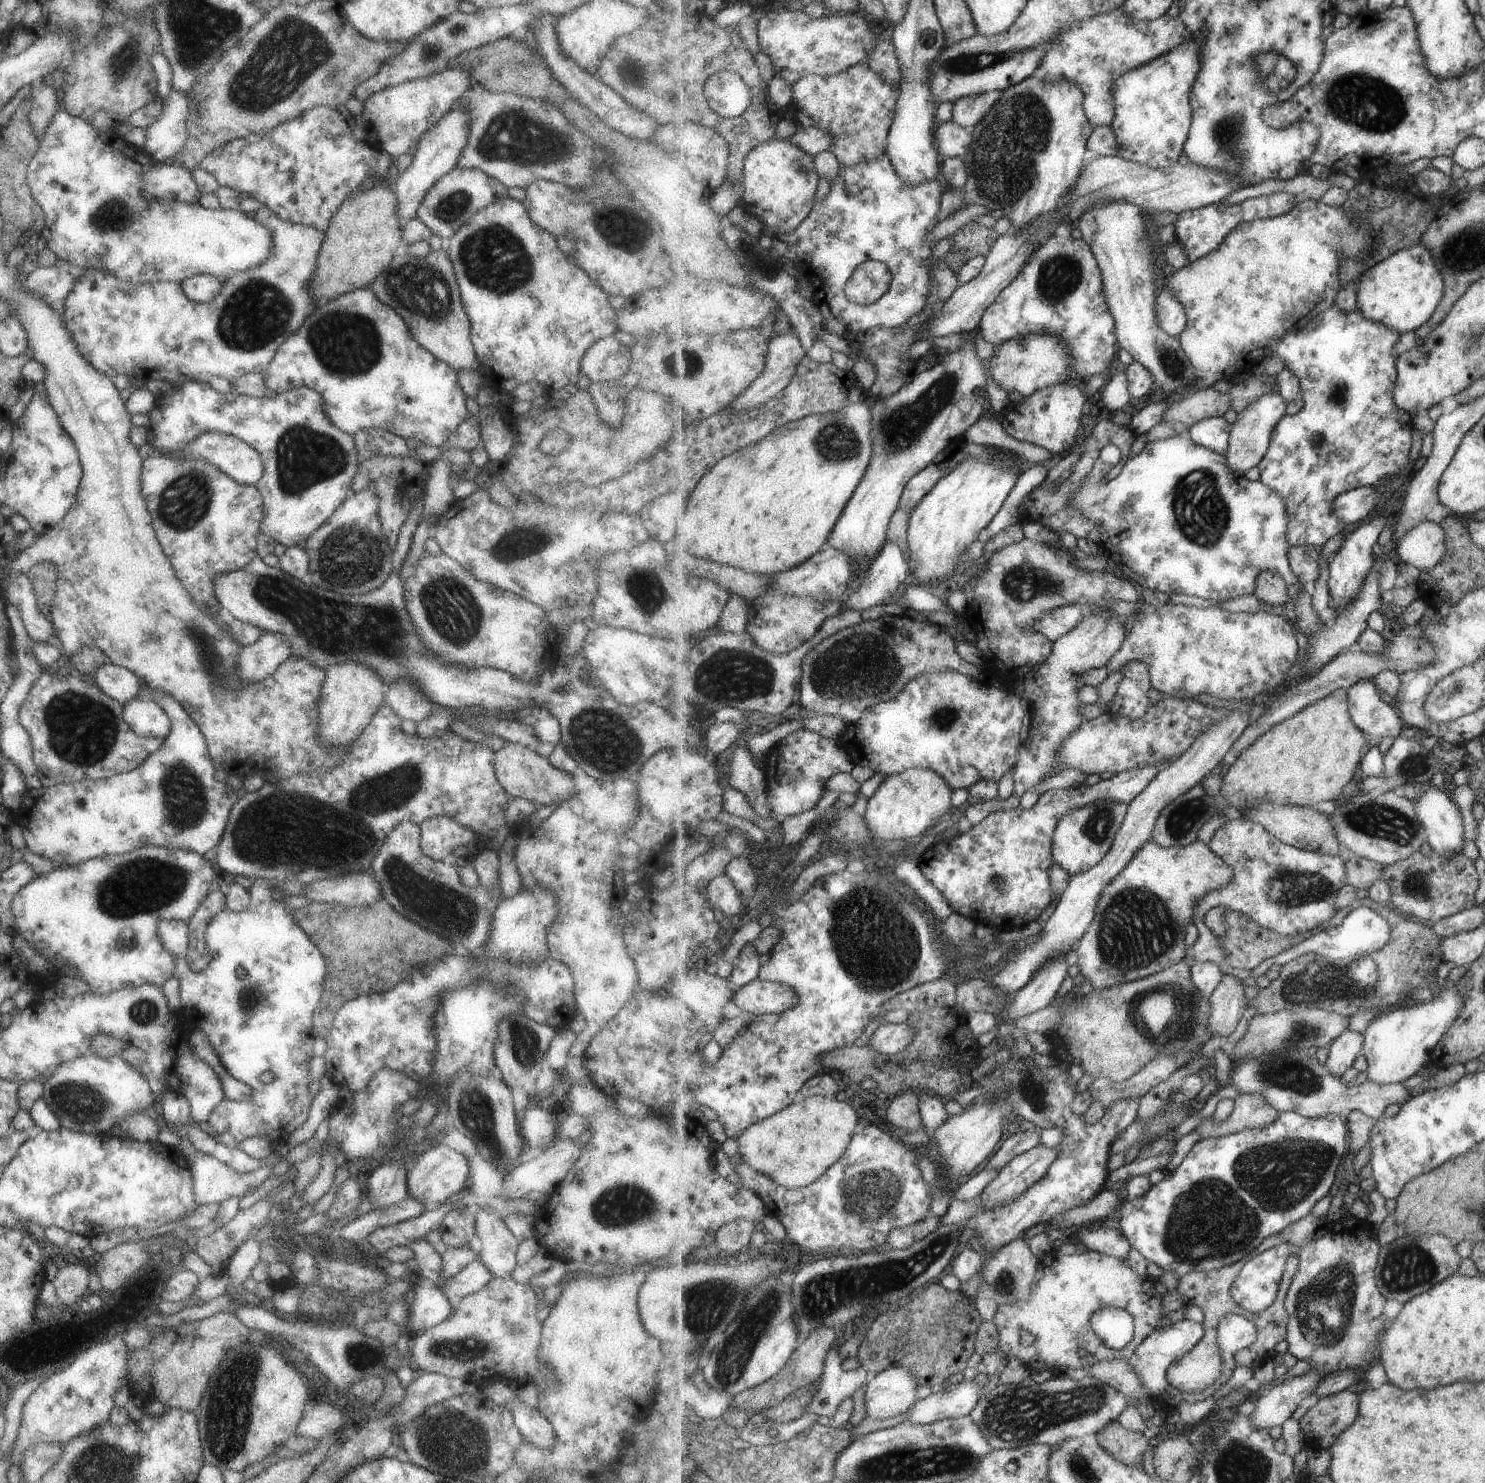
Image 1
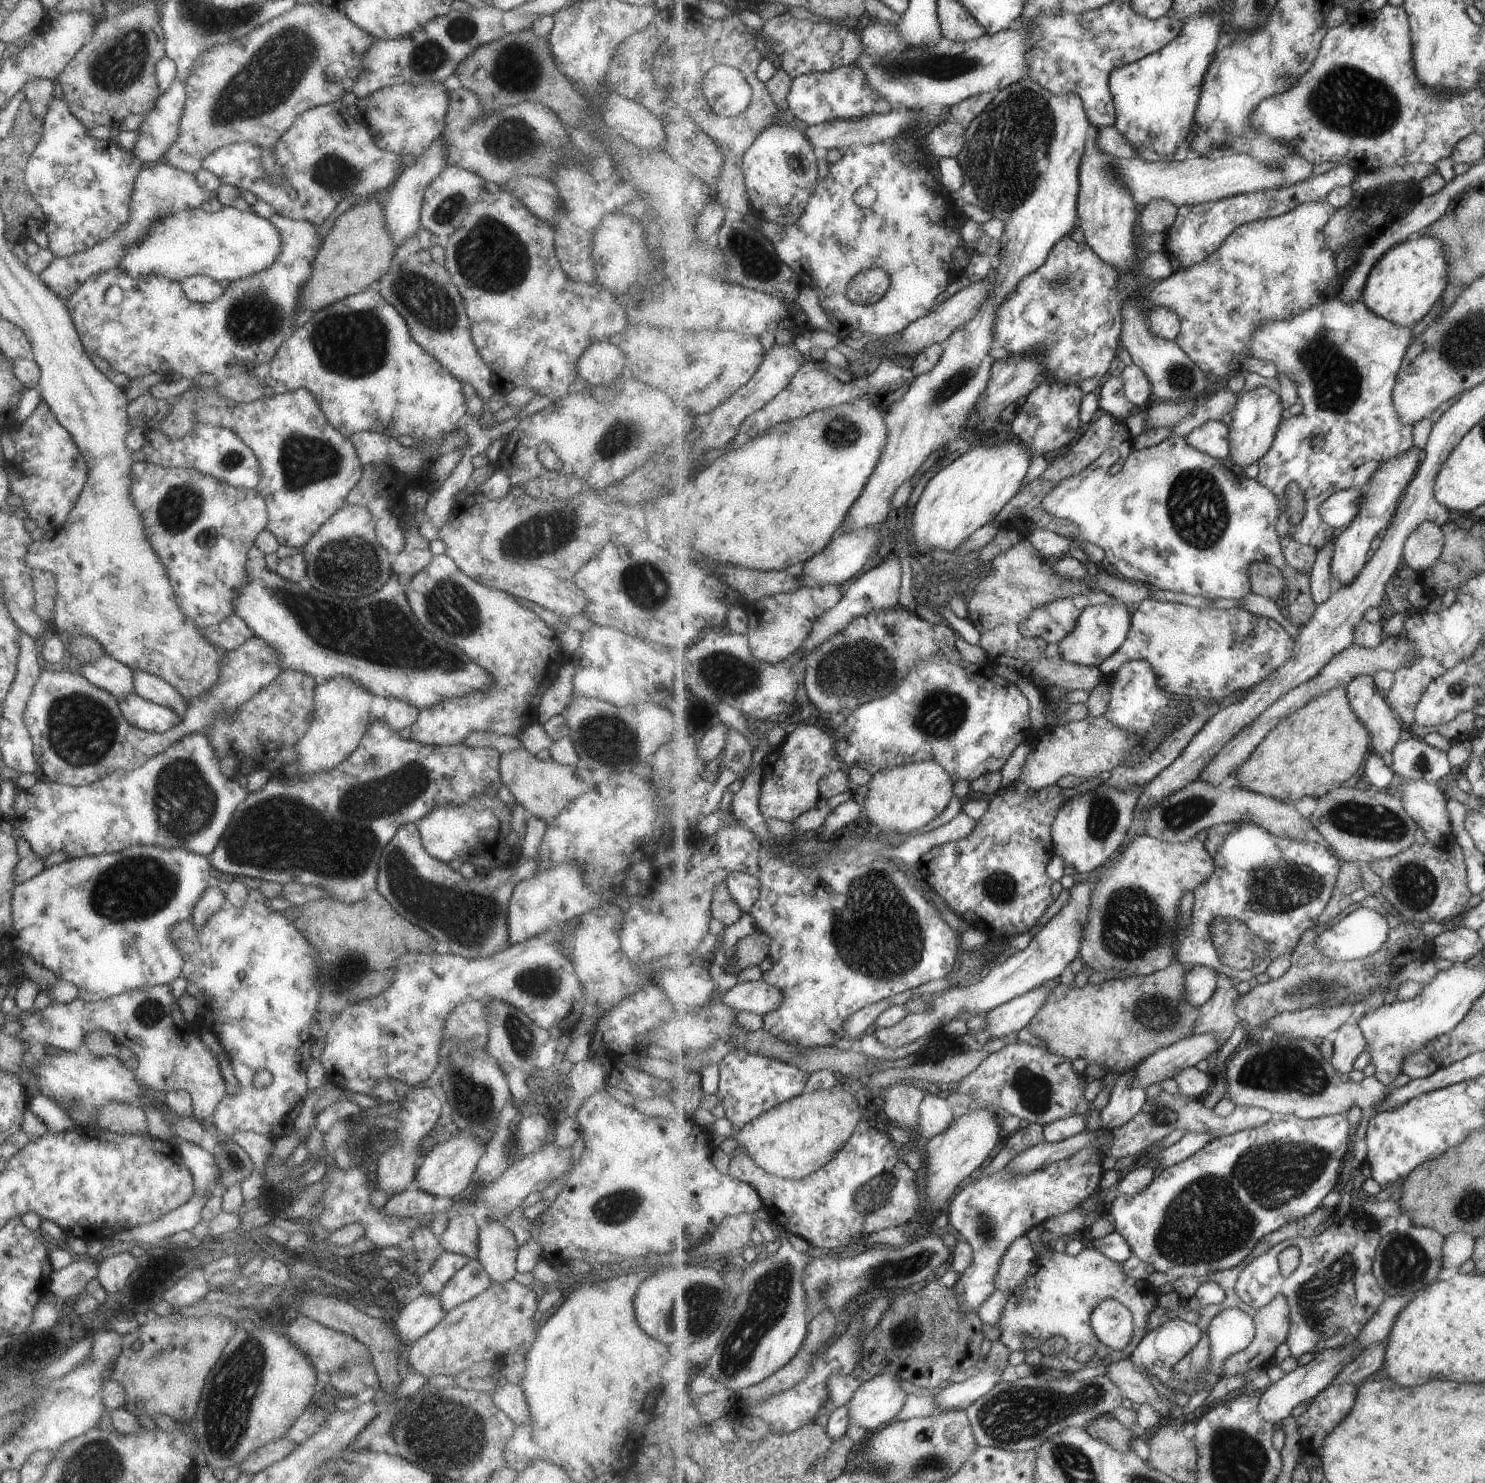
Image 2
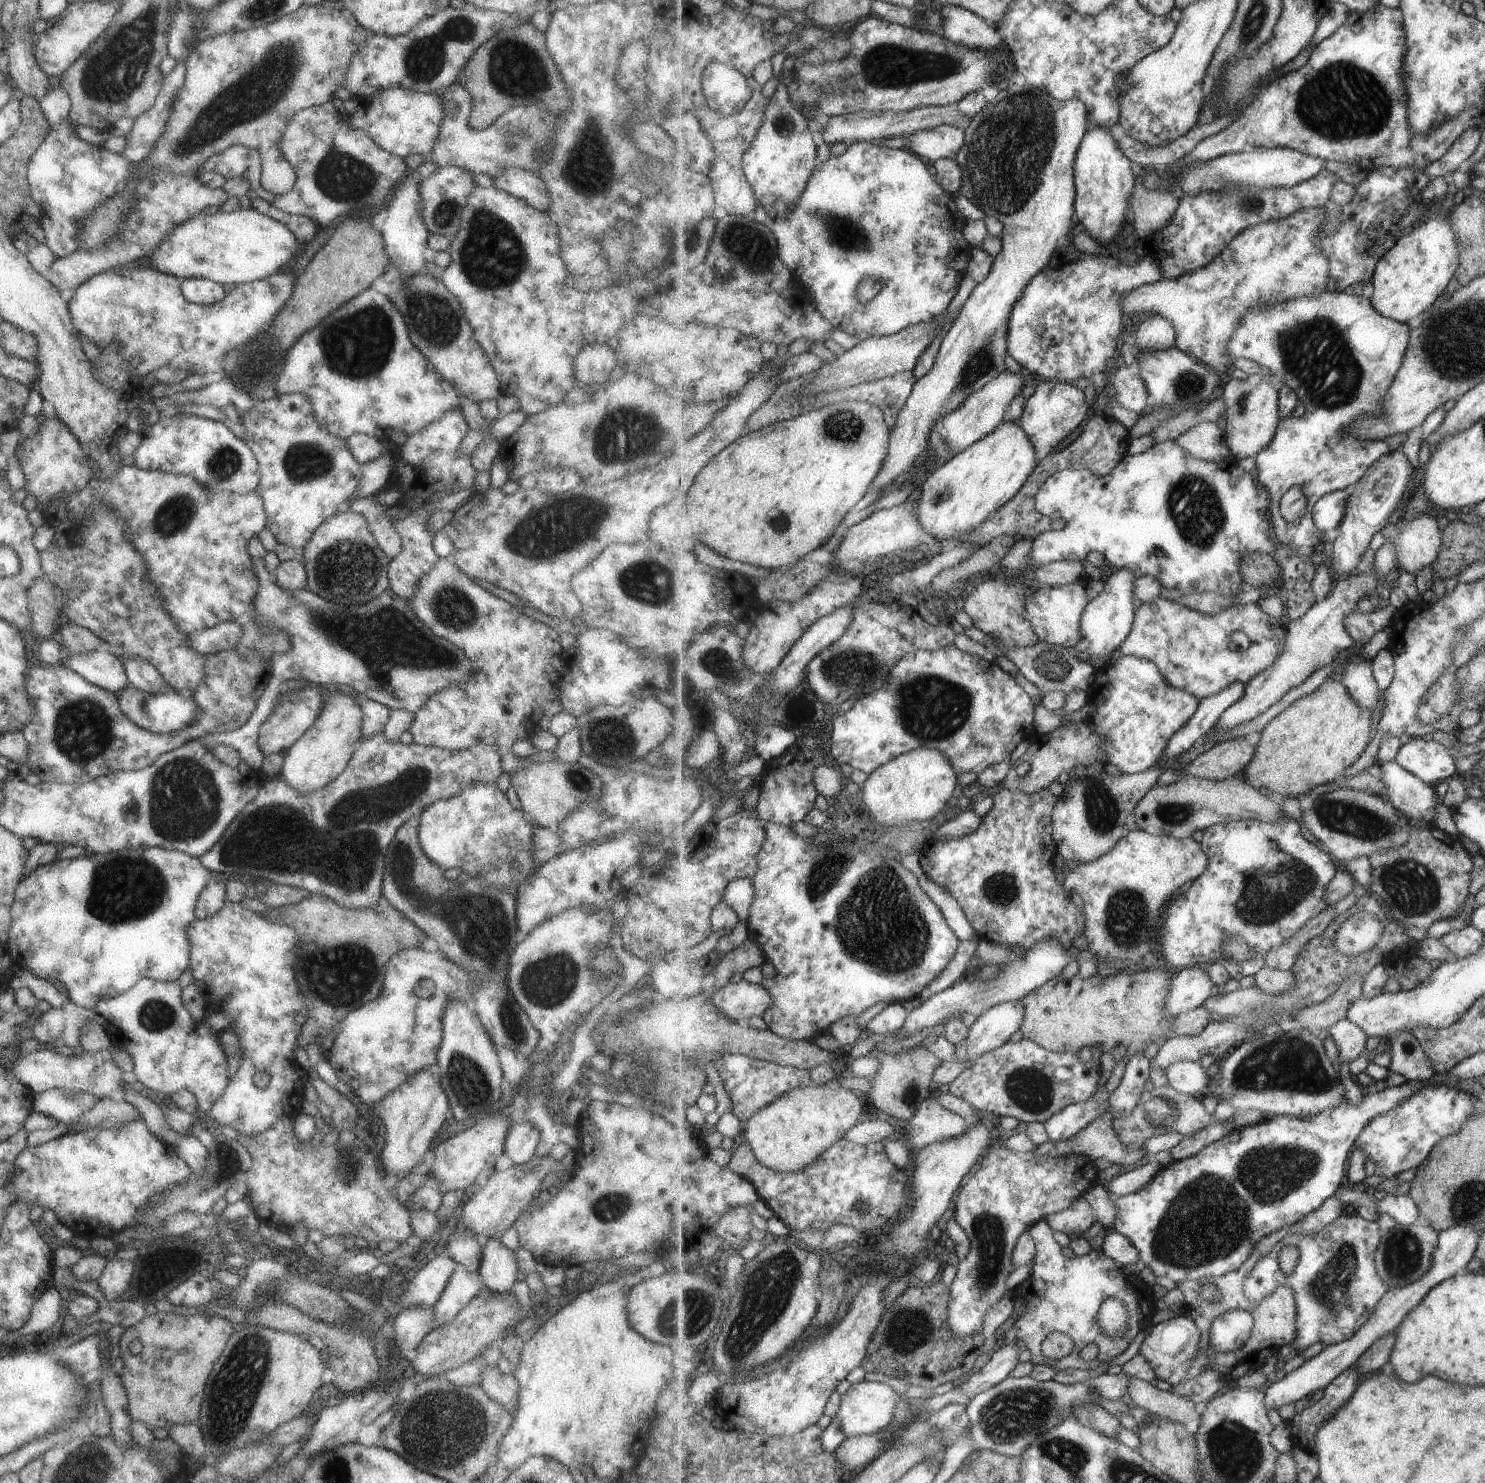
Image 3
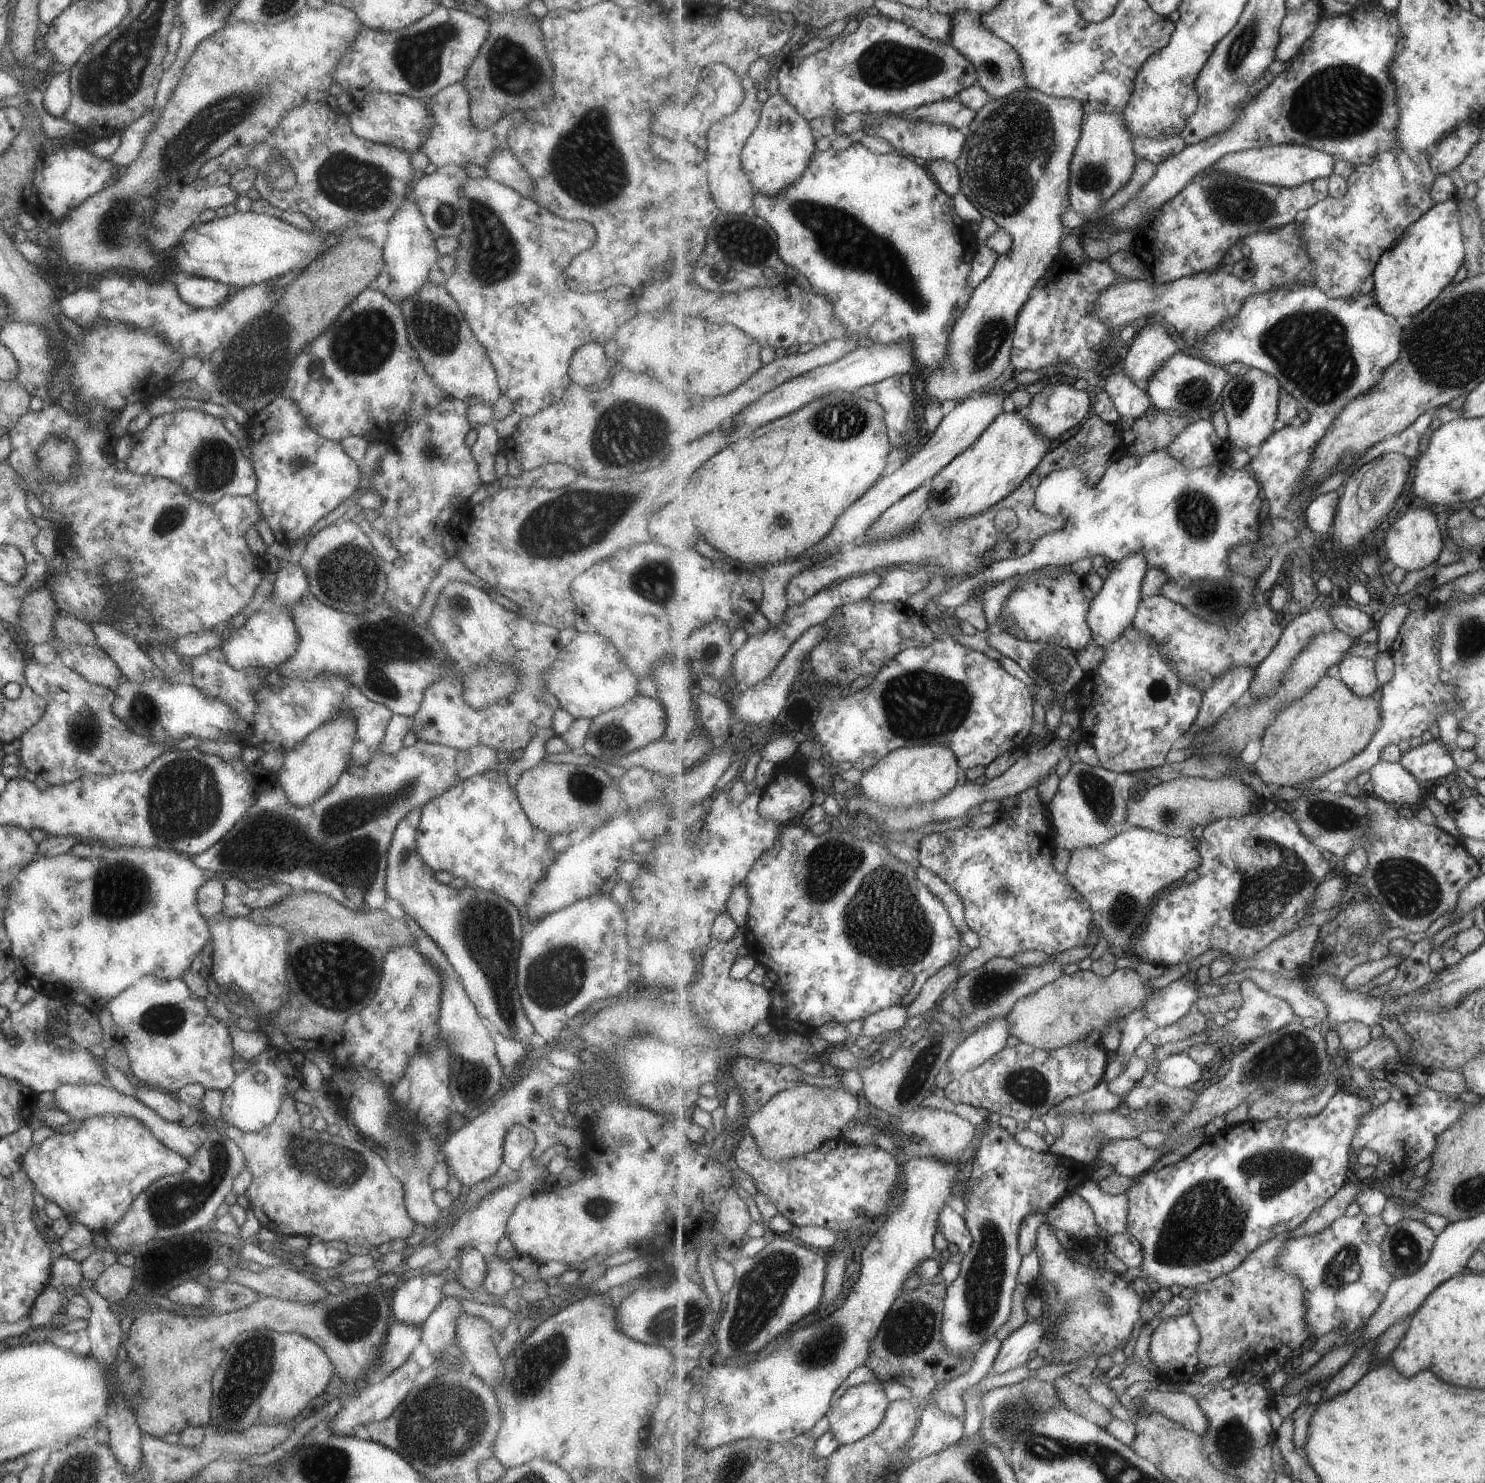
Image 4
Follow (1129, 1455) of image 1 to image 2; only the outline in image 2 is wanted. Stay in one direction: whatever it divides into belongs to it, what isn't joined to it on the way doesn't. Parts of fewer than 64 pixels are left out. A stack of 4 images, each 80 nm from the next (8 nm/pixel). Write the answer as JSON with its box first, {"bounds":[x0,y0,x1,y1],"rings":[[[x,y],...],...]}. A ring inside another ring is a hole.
{"bounds":[1087,1414,1133,1452],"rings":[[[1103,1414],[1087,1424],[1087,1429],[1093,1437],[1099,1438],[1117,1448],[1120,1452],[1131,1452],[1133,1450],[1133,1432],[1125,1427],[1111,1414]]]}

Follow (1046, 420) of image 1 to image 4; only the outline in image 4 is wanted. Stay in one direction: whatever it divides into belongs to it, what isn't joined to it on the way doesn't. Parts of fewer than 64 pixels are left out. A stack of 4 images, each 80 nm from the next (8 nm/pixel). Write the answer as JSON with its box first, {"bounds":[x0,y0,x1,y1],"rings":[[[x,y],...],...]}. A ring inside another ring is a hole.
{"bounds":[1021,380,1093,440],"rings":[[[1046,380],[1046,387],[1035,393],[1031,402],[1021,412],[1041,433],[1050,440],[1056,440],[1063,432],[1074,432],[1087,420],[1093,401],[1089,389],[1077,390],[1073,385],[1055,384],[1052,380]]]}

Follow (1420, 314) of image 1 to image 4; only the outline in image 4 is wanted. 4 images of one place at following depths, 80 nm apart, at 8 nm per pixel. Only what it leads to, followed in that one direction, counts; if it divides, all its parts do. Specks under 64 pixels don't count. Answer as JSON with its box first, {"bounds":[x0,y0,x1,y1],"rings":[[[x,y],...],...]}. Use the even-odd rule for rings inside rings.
{"bounds":[1373,198,1466,321],"rings":[[[1457,198],[1436,205],[1405,231],[1376,264],[1373,290],[1377,304],[1400,321],[1413,320],[1447,288],[1466,262],[1466,246]]]}

